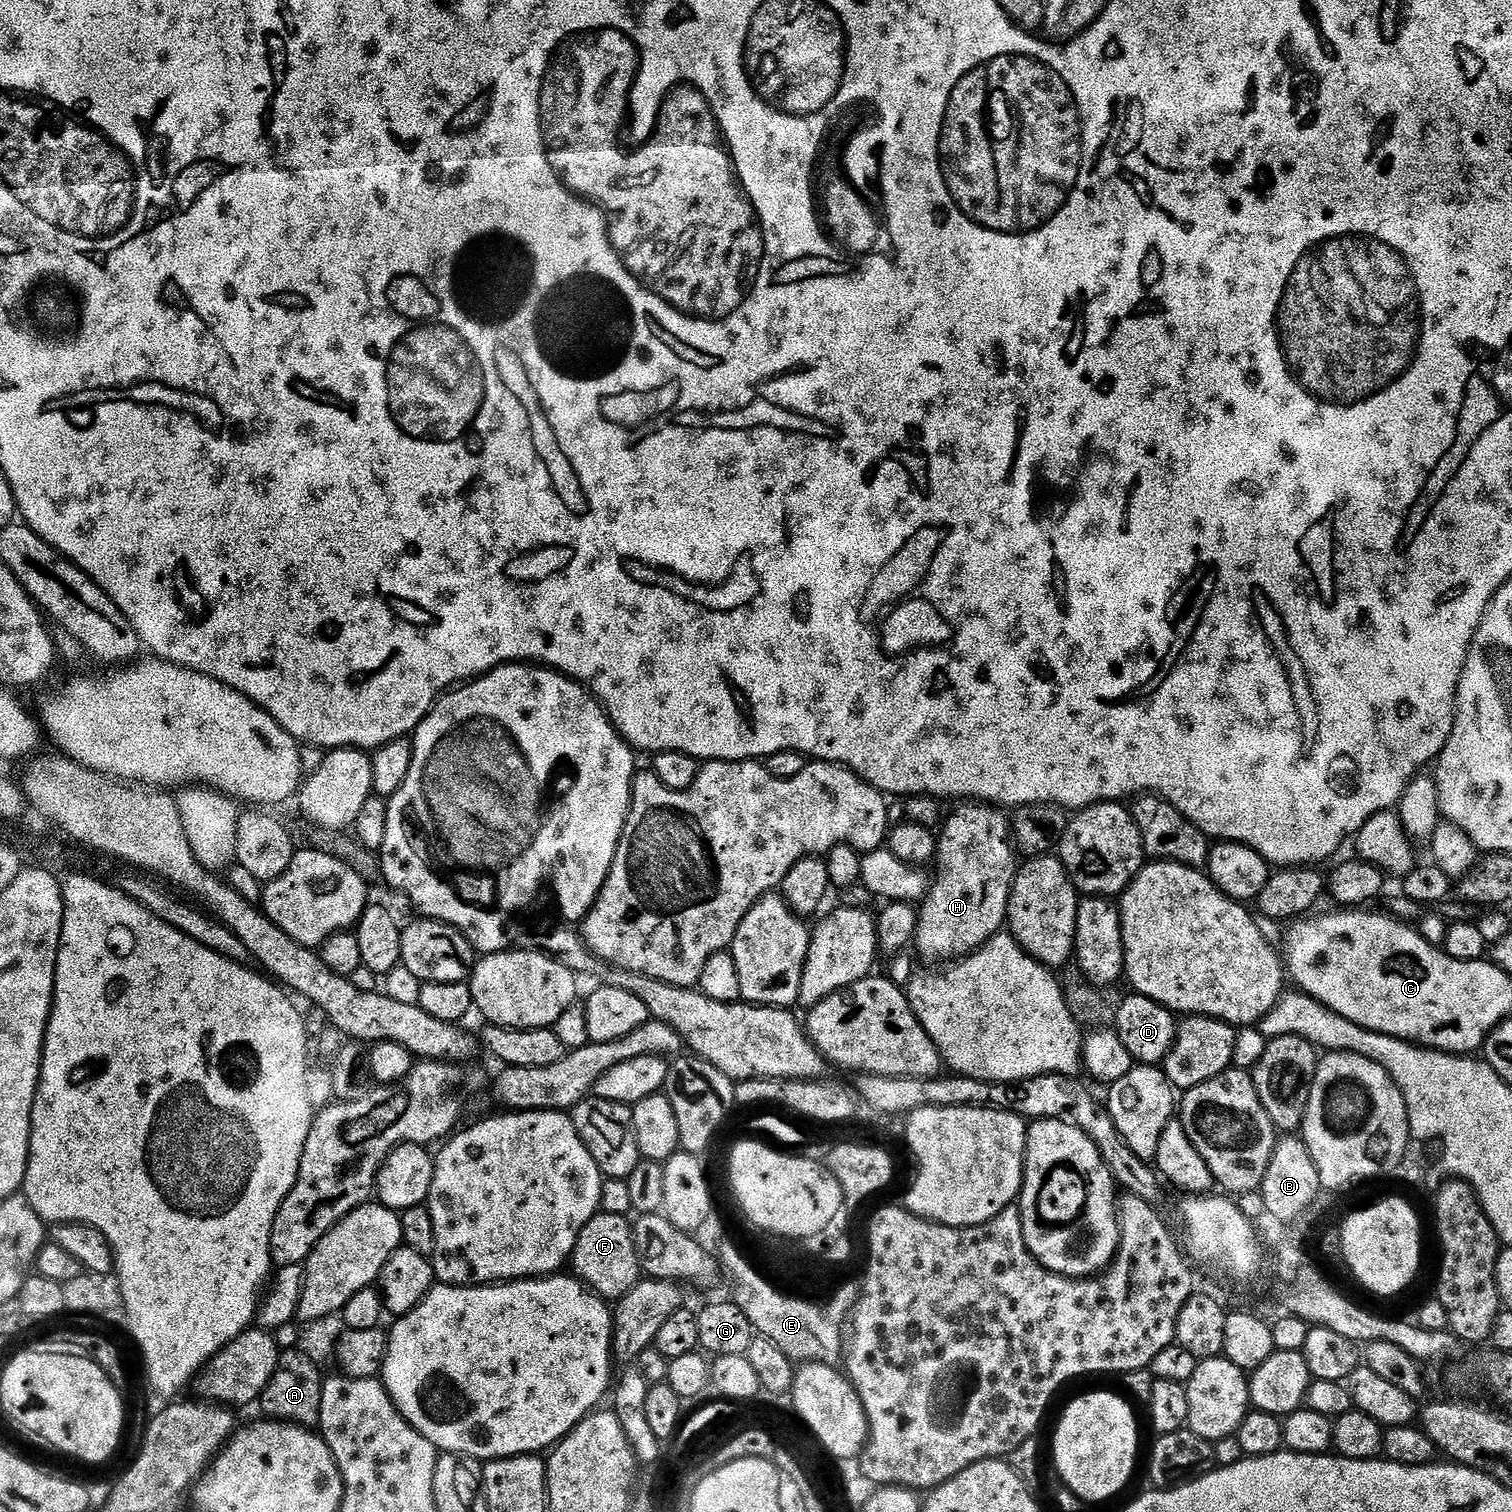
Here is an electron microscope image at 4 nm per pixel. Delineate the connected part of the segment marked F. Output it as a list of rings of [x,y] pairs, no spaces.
[[[601,1211],[582,1230],[570,1261],[571,1267],[576,1267],[575,1275],[597,1296],[603,1296],[609,1302],[623,1300],[642,1279],[642,1252],[640,1248],[636,1249],[638,1236],[633,1225],[628,1225],[628,1219],[627,1215],[618,1212]]]

